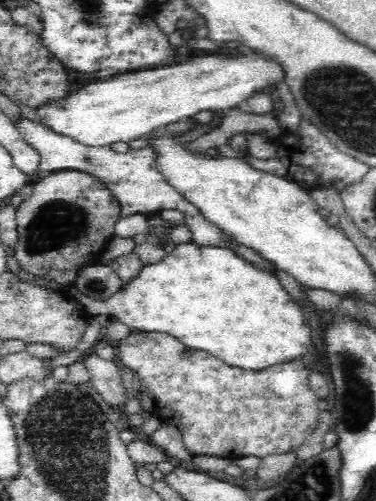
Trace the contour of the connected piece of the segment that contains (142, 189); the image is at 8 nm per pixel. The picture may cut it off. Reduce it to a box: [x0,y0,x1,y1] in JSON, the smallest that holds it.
[17,118,226,247]

